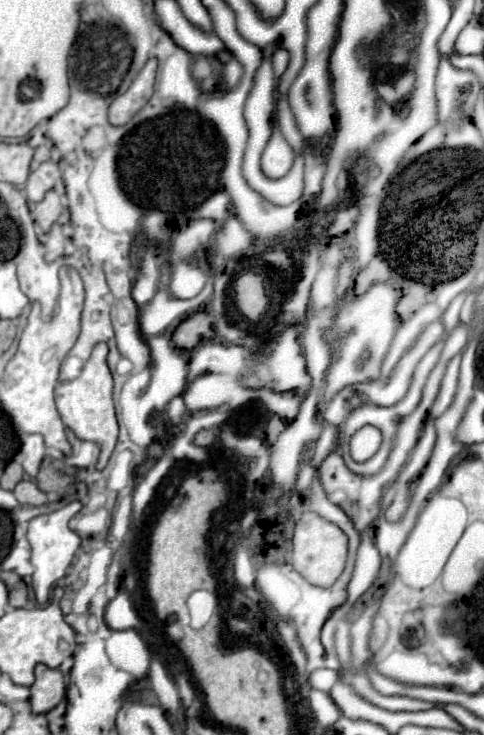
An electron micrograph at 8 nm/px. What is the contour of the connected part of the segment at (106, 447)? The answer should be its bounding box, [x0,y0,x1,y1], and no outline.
[56,343,118,469]

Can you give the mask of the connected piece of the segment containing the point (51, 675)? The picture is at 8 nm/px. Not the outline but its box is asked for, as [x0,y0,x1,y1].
[30,665,66,713]

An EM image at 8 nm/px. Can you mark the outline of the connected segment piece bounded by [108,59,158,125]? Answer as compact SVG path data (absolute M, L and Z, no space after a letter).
M148 59L138 77L132 81L130 89L116 97L108 109L108 119L112 125L126 125L152 97L154 91L154 77L156 77L156 59Z

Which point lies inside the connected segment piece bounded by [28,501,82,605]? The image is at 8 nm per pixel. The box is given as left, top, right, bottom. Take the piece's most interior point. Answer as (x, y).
(54, 544)

